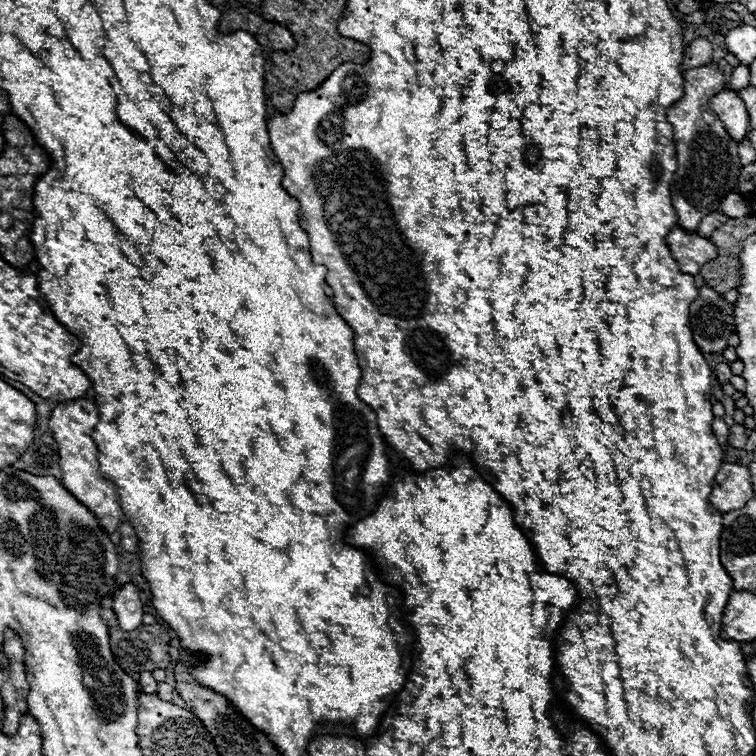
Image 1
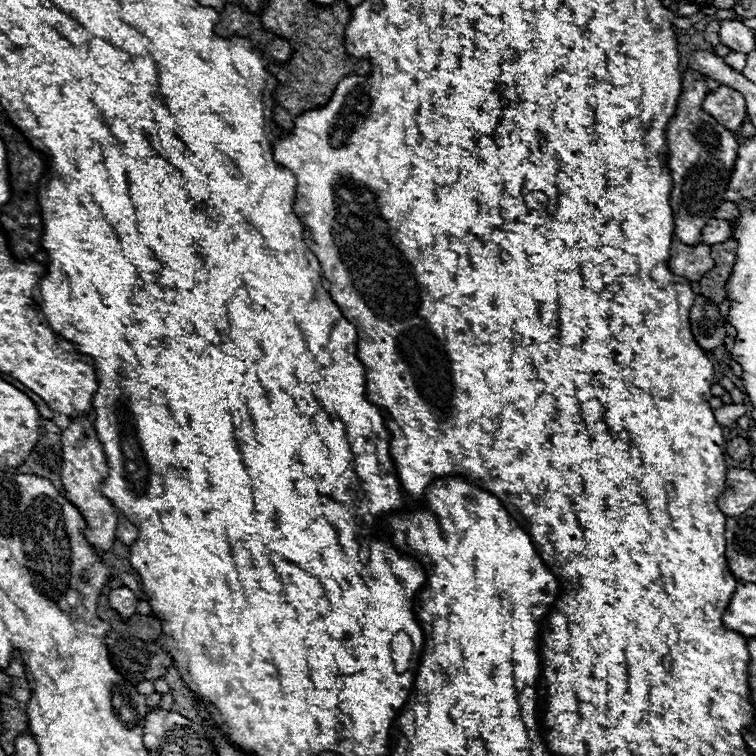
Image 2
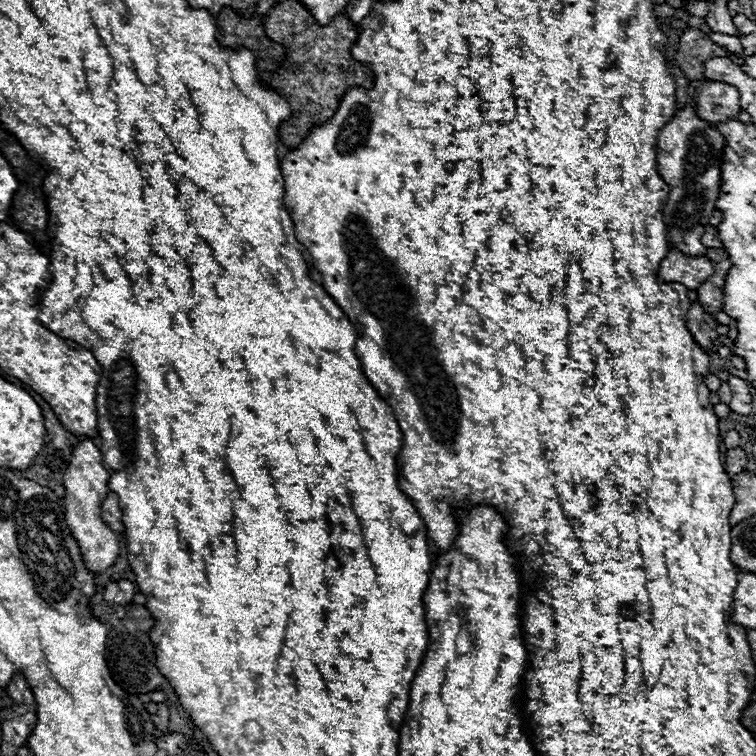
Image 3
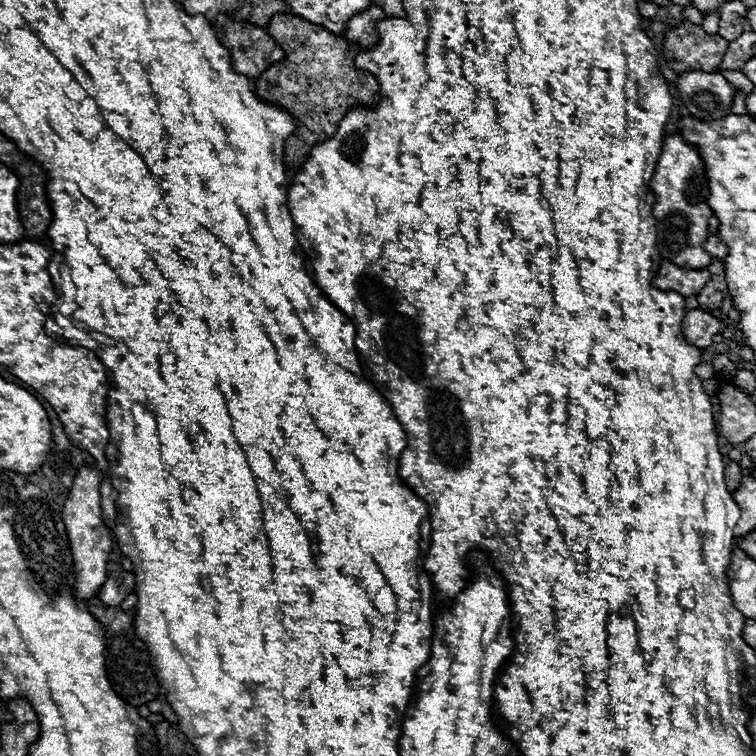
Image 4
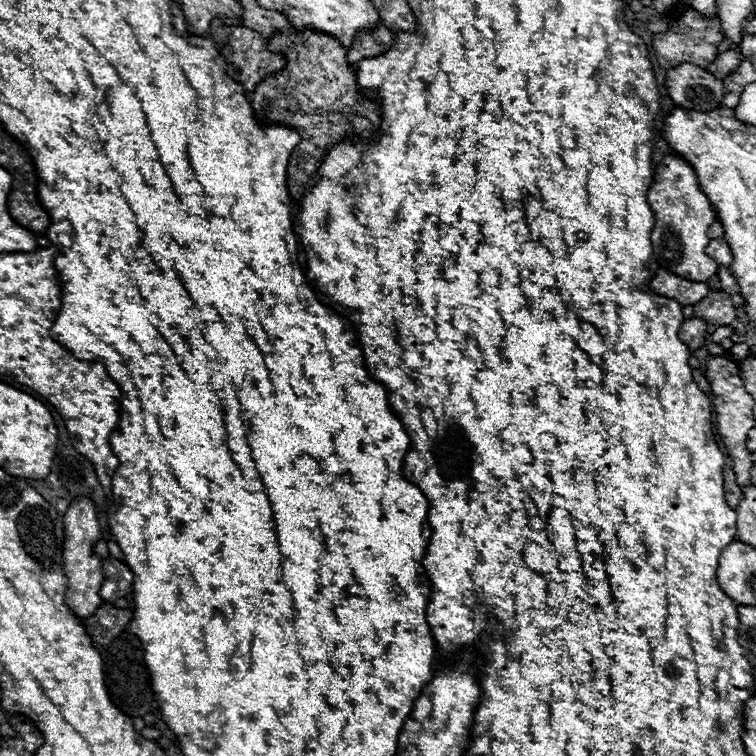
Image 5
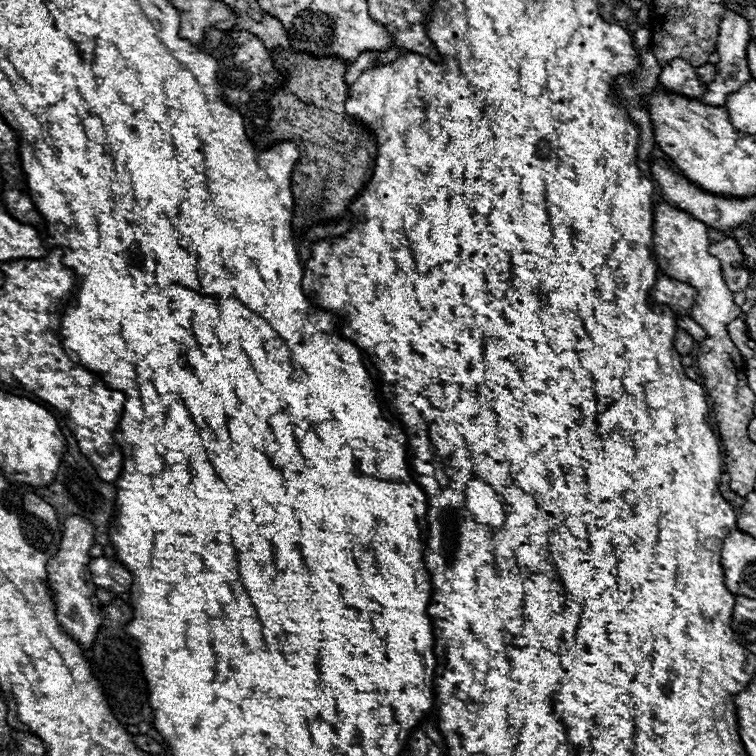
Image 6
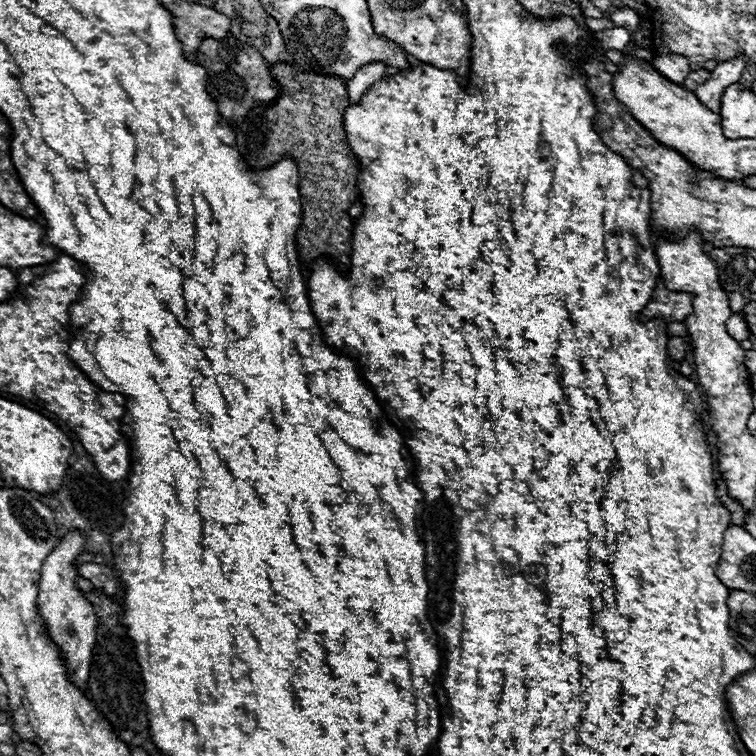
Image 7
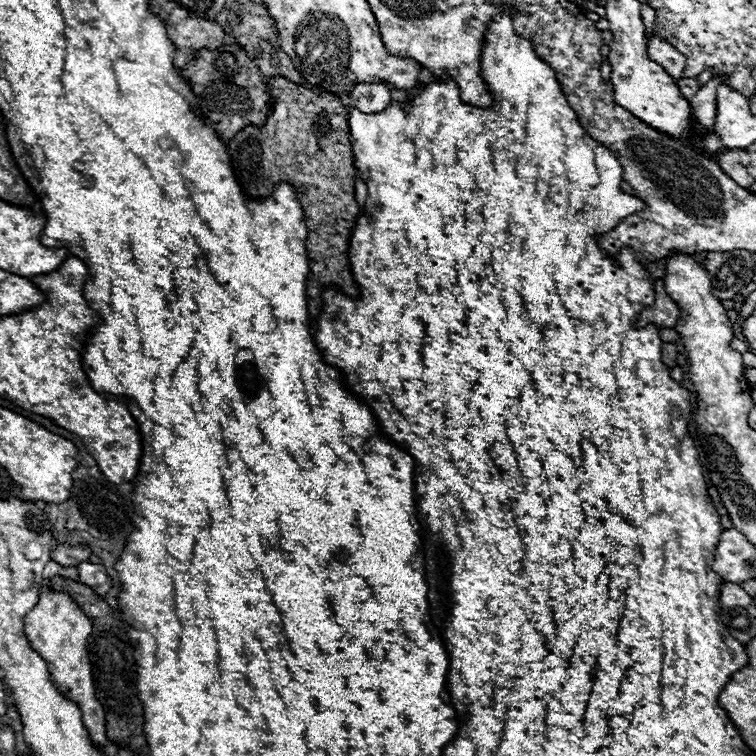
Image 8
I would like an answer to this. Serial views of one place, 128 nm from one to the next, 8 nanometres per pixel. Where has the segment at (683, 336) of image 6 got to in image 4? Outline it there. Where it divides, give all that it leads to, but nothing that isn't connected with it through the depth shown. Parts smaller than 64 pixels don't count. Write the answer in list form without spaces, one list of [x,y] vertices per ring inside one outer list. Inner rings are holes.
[[[688,310],[682,322],[682,332],[686,340],[698,348],[708,348],[712,338],[722,332],[722,322],[702,310]]]

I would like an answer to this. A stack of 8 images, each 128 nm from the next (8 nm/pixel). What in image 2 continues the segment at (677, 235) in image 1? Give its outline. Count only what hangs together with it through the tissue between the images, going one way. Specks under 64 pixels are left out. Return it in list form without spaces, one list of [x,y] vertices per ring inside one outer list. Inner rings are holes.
[[[676,236],[672,238],[670,246],[670,268],[674,274],[688,278],[690,282],[698,282],[708,268],[712,268],[714,260],[710,256],[710,246],[708,244],[696,244],[696,246],[686,246],[680,242]]]

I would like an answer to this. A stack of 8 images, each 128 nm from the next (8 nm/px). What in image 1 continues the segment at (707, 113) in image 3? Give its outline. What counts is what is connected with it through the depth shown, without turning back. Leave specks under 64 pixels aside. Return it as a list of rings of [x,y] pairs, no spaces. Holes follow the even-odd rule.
[[[724,90],[720,96],[712,98],[712,108],[720,116],[724,128],[732,136],[732,140],[742,142],[750,132],[750,118],[744,108],[744,102],[738,98],[736,92]]]

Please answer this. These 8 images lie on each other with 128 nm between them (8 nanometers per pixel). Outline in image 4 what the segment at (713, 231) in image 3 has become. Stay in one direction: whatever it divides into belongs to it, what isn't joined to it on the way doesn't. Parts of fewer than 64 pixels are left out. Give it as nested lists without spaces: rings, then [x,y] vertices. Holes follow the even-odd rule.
[[[710,234],[710,236],[706,238],[706,242],[704,242],[704,250],[710,252],[712,256],[718,256],[718,258],[724,258],[726,252],[728,252],[726,244],[724,244],[716,234]]]

